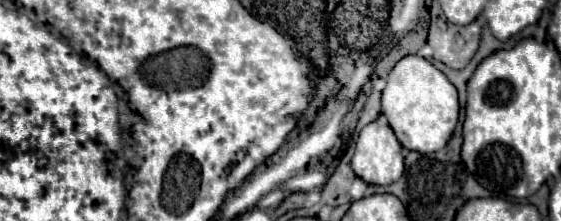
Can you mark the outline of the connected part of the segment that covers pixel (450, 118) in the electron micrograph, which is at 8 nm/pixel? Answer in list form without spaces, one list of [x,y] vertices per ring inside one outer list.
[[[415,54],[401,58],[389,72],[381,104],[401,146],[421,154],[441,150],[449,142],[459,120],[457,88],[429,60]]]

